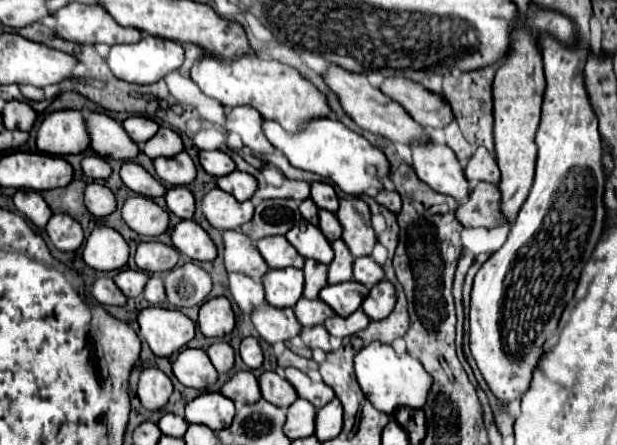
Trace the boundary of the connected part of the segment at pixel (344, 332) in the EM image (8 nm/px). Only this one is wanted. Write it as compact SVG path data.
M361 310L353 312L353 314L347 316L347 318L335 314L335 316L331 316L331 318L327 318L327 320L323 322L323 326L327 328L327 332L329 332L331 336L339 336L339 338L353 336L355 332L367 328L367 324L369 324L369 318L367 318L365 312L361 312Z

